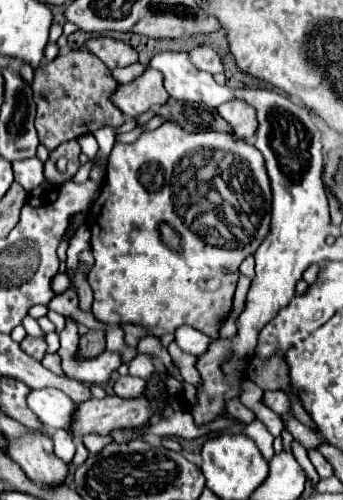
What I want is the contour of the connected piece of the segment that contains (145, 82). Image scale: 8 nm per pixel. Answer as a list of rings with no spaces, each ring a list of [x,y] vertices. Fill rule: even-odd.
[[[147,68],[135,82],[119,86],[113,96],[117,108],[129,118],[137,118],[143,112],[155,106],[163,106],[169,100],[169,94],[163,86],[163,76],[153,68]]]

